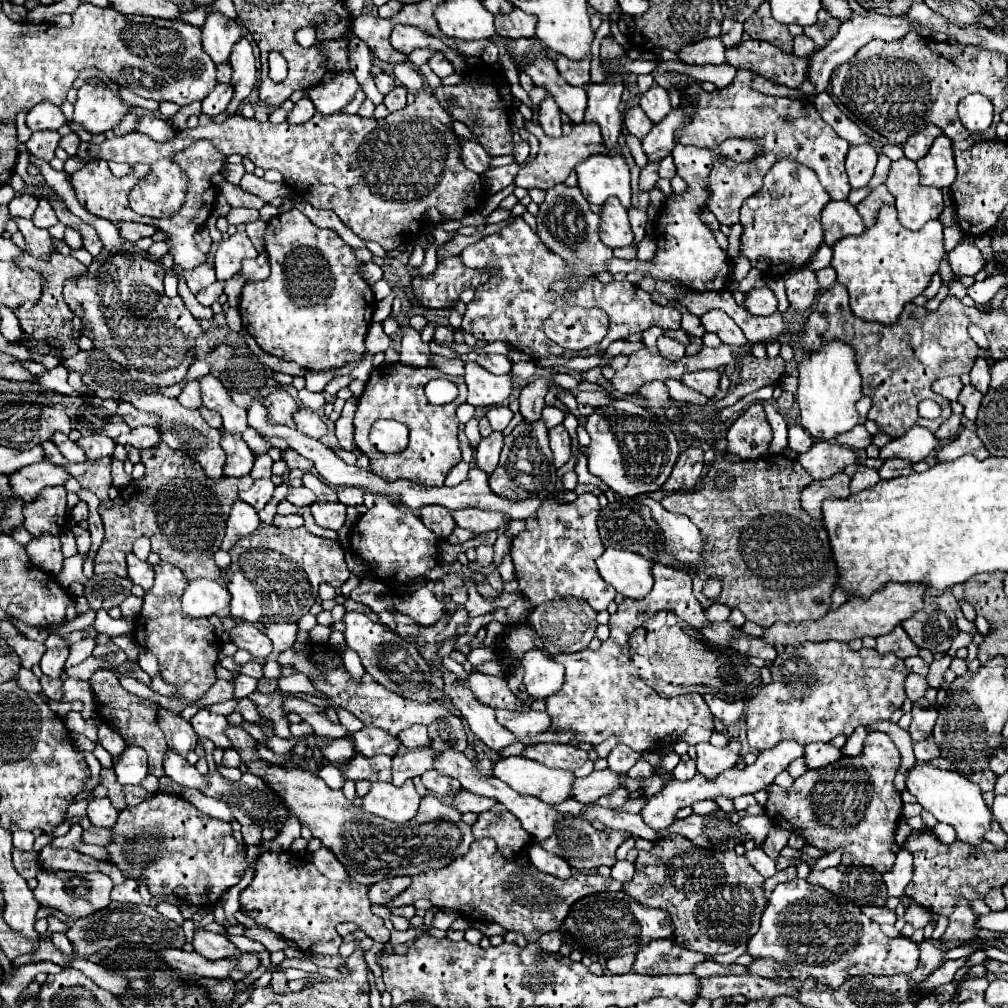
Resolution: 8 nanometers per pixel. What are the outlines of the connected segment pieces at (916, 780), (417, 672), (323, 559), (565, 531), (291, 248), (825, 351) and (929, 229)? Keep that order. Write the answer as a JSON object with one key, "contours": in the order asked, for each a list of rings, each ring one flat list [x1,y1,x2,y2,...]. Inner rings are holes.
{"contours":[[[917,762,913,768,907,770,907,790,939,822,953,826,959,840,969,842,973,846,981,844,983,834,989,830,991,810,985,806,985,800,981,796,981,788,977,784,973,784,967,776,963,776,959,772,941,770,933,764,927,764,927,762,923,762,923,764]],[[345,612,345,642,347,648,355,650,361,658,363,668,387,690,421,704,431,702,431,666,421,658,421,654,415,650,415,646,403,638,399,638,395,632,391,632,387,626,377,624,369,620,369,616,361,612]],[[261,524,257,534,241,538,231,548,229,554,231,554,231,564,225,570,225,580,227,580,227,590,231,592,231,616,251,624,297,622,315,604,319,584,333,584,339,590,343,582,347,582,347,578,351,576,345,564,341,544,337,540,325,540,325,538,313,536,305,528,283,530,277,526]],[[581,494,571,504,555,500,543,502,537,516,525,520,527,528,513,540,511,556,519,580,519,592,525,594,533,606,549,602,555,596,573,596,585,600,593,610,607,610,615,590,599,578,595,566,595,560,605,550,597,532,599,510,597,496]],[[297,208,267,222,265,250,269,254,271,274,261,282,247,282,239,304,243,328,257,340,259,348,277,358,297,362,301,368,313,372,331,372,361,360,377,302,369,284,359,274,359,260,353,250,333,230,323,230,311,224]],[[831,340,819,350,807,354,797,364,797,404,801,410,801,424,815,440,833,440,859,424,855,402,861,394,861,376,855,362,855,350,843,340]],[[883,206,877,216,877,224,869,230,865,230,859,236,845,236,833,246,833,262,831,266,837,272,837,282,843,284,851,296,851,310,855,316,867,322,881,322,881,324,893,324,897,316,901,314,903,306,911,302,915,296,919,296,931,282,931,276,937,274,939,262,945,258,943,248,943,224,939,220,927,222,921,230,911,232,903,228,897,220,895,206]]]}

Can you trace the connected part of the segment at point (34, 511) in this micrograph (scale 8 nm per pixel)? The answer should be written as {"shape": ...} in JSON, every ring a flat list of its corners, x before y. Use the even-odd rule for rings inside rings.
{"shape":[[47,486,33,502,23,508,23,526,31,532,31,536,39,536,43,532,59,536,67,524,65,504,67,490,63,486]]}

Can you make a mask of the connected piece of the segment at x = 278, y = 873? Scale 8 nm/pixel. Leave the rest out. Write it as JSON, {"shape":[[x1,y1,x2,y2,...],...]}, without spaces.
{"shape":[[263,852,259,856,257,876,241,892,241,910,259,926,295,942,307,956,337,956,343,938,337,934,335,926,341,922,357,924,357,928,375,942,389,942,389,930,383,926,383,920,371,912,365,886,355,882,333,882,319,874,311,862,305,862,297,854,291,858,289,852]]}

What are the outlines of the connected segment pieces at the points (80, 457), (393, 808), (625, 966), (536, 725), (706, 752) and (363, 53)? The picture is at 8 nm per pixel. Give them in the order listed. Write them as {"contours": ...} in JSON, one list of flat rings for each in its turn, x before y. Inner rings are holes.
{"contours":[[[57,432,57,434,53,436,53,442,55,442,55,446,59,448,59,452,61,452,69,462,85,462,85,452,83,452,75,442,71,442,65,434]],[[413,780,401,788,391,782,375,782,371,792,363,798,363,808,393,822,409,822,417,814,419,800,421,796,417,794]],[[617,956,617,958,609,958,607,960,607,970,611,974,625,974,631,970,635,956]],[[495,710,495,716,497,716,497,722,505,726,509,732,513,732,517,738,537,736,543,730,547,730,551,724,549,714,537,712,537,710,529,710,527,714,511,712,511,710]],[[729,740,725,748,715,748,709,742,697,744,697,772,707,780,715,780,721,772,737,766,741,758,741,742]],[[353,36,353,46,349,46,349,60,351,60,351,68,353,68,353,74,357,78,357,82,361,84,361,88,365,90,367,98,377,106,383,102,383,96,379,94,379,90,375,88,375,82,369,74,369,68,371,68,371,52,367,48,367,44]]]}

